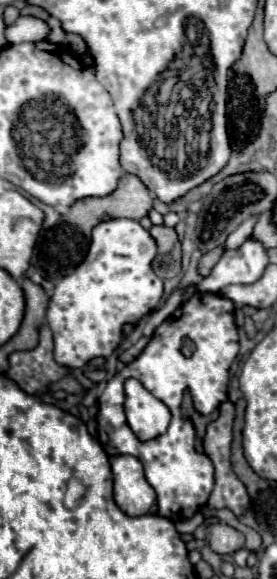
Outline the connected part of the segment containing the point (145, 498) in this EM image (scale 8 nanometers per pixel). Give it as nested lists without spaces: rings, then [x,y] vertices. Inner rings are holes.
[[[136,456],[110,458],[114,472],[114,500],[130,516],[148,514],[156,502],[156,492],[144,478],[144,470]]]

